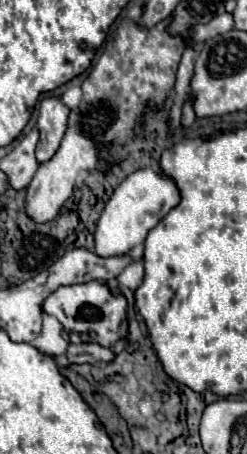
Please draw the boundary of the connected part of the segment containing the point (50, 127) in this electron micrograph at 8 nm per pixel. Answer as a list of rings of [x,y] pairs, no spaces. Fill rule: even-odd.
[[[48,97],[40,105],[40,115],[38,115],[38,131],[40,131],[40,141],[36,145],[36,161],[48,163],[54,153],[60,149],[62,137],[68,127],[68,109],[62,103],[60,97]]]

